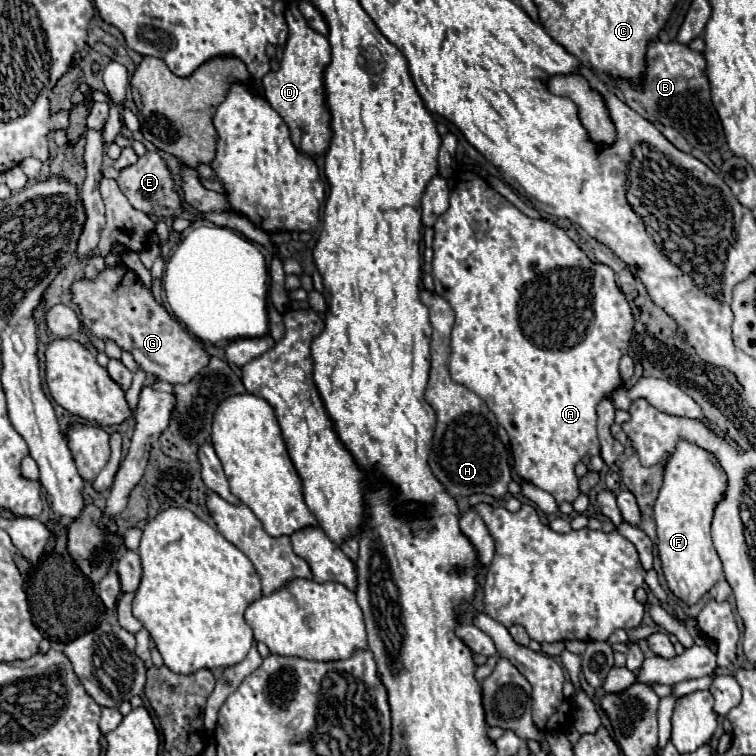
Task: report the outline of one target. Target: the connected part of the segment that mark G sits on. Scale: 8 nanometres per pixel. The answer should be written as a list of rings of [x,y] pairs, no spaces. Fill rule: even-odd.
[[[106,268],[94,282],[74,282],[72,294],[72,300],[80,306],[84,324],[90,332],[98,338],[110,338],[120,348],[130,350],[144,372],[170,384],[188,384],[202,368],[208,366],[210,354],[204,350],[202,342],[192,338],[180,322],[154,300],[130,268]]]

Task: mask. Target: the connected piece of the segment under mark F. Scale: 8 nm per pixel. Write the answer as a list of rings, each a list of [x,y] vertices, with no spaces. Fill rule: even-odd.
[[[680,438],[664,466],[664,482],[654,504],[654,520],[666,582],[674,596],[686,604],[698,602],[722,578],[722,564],[712,544],[710,526],[714,508],[724,500],[726,488],[728,478],[718,464],[718,458]]]

